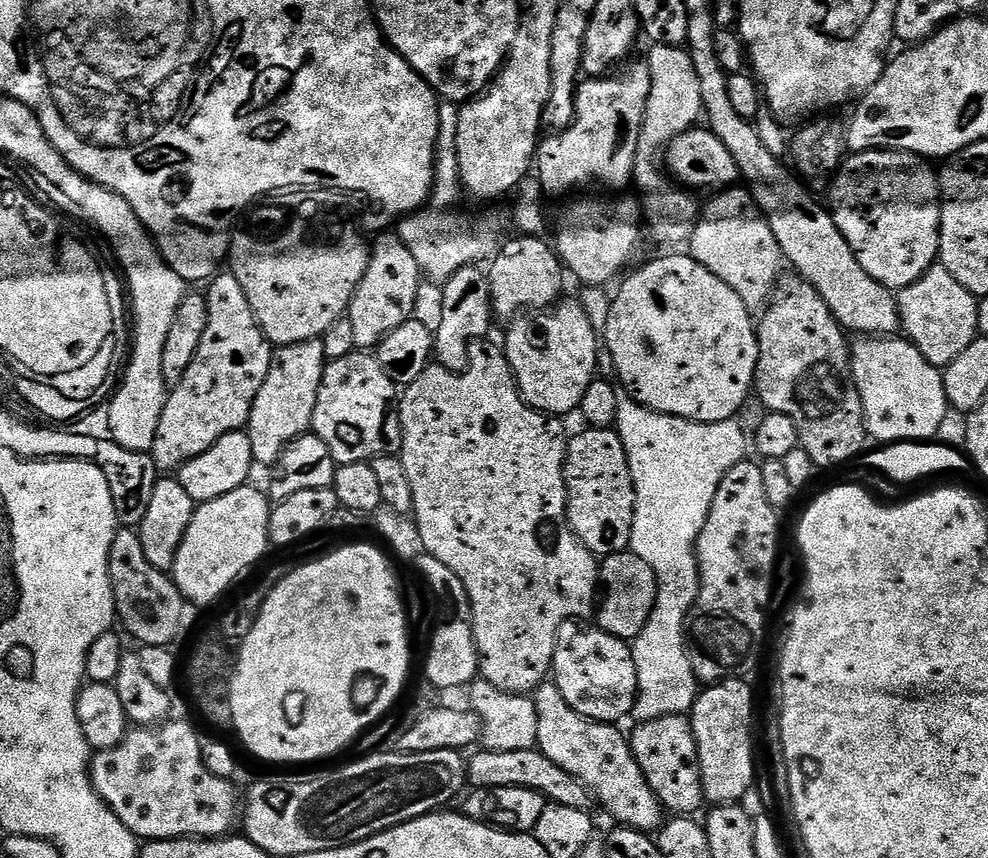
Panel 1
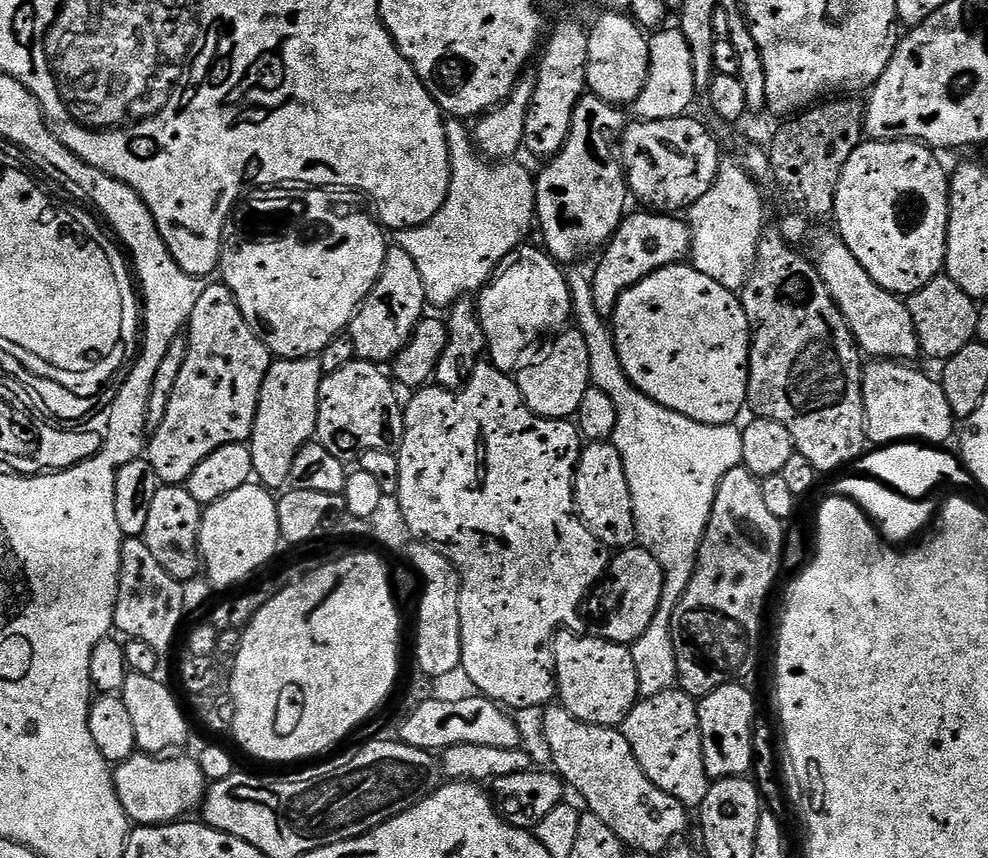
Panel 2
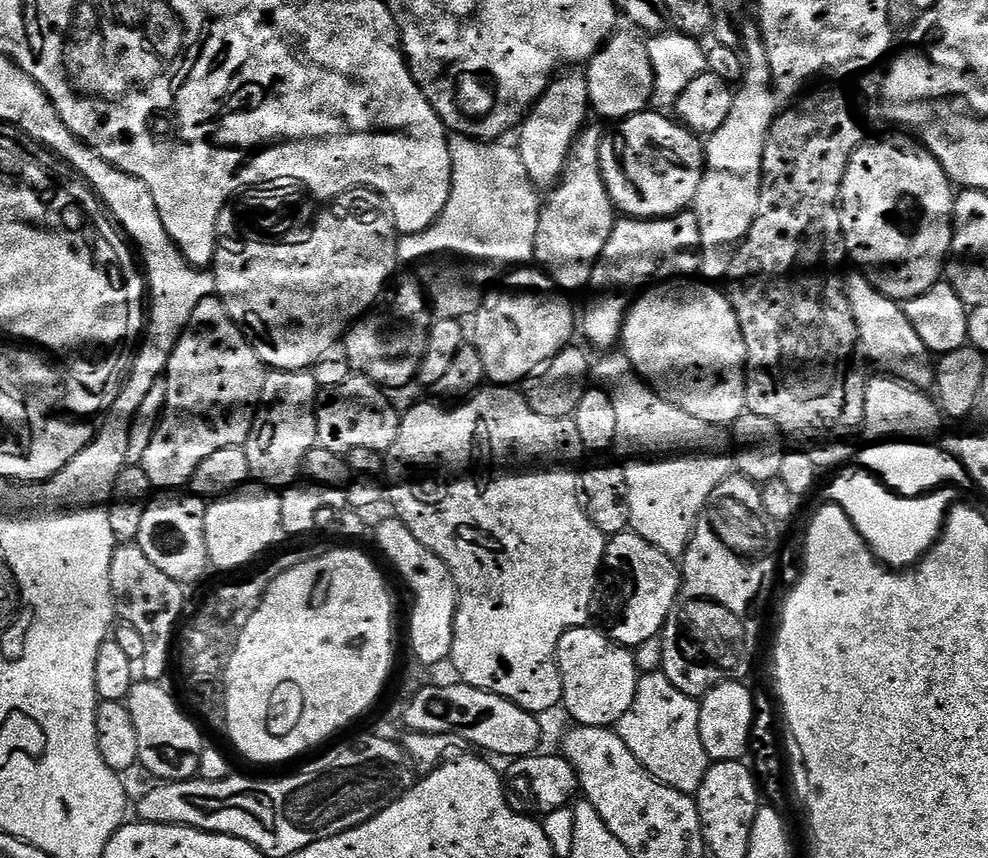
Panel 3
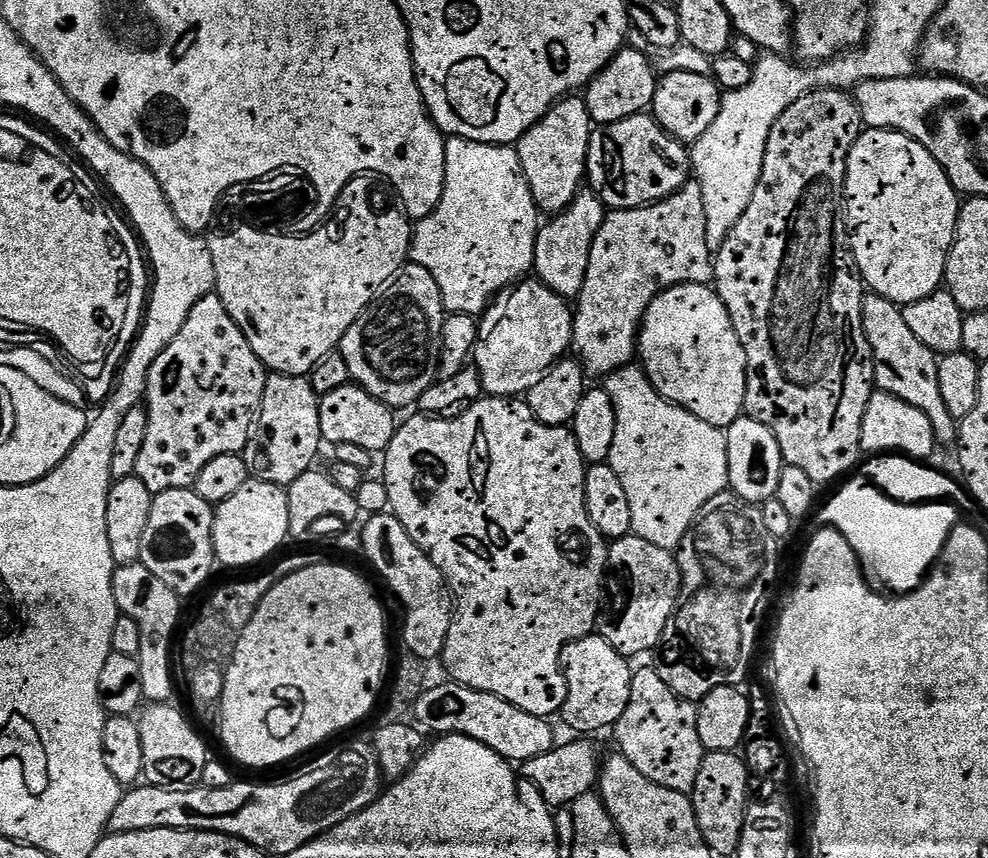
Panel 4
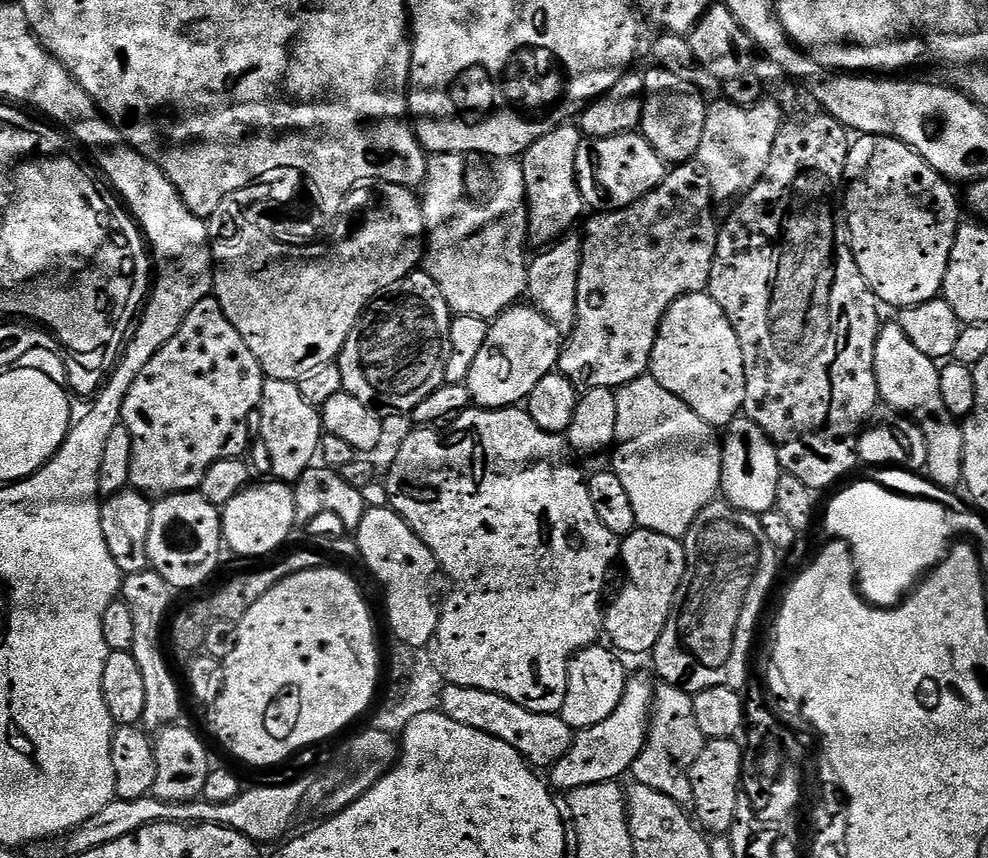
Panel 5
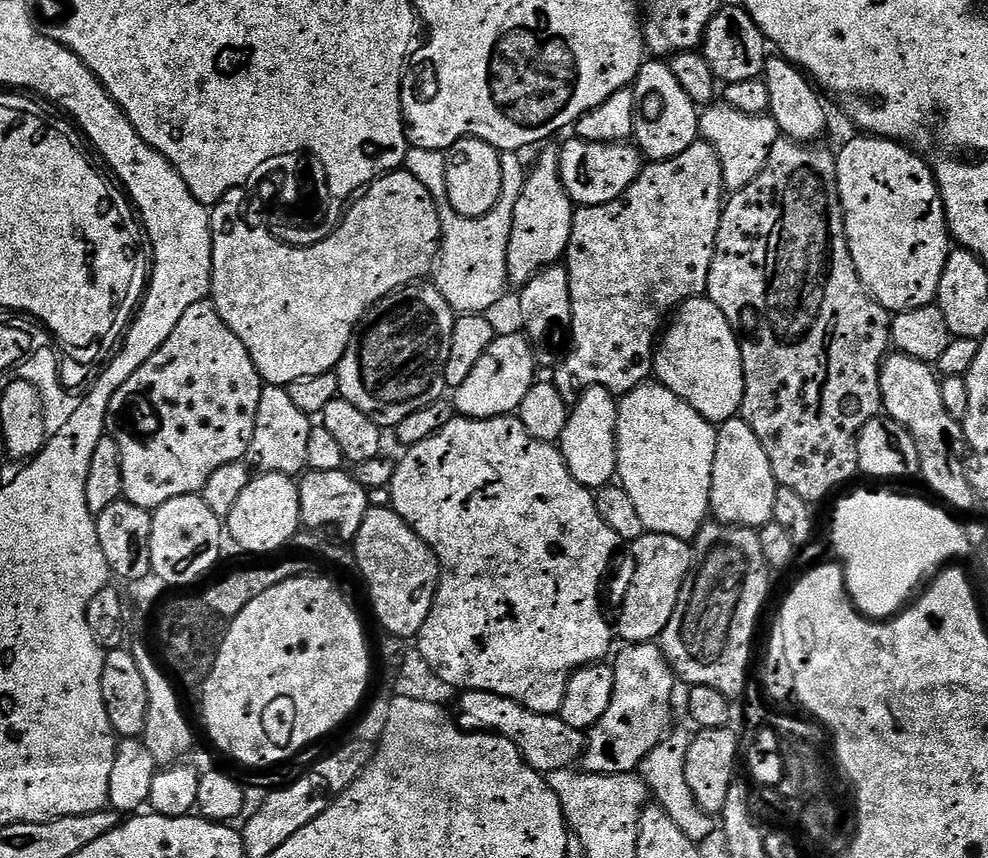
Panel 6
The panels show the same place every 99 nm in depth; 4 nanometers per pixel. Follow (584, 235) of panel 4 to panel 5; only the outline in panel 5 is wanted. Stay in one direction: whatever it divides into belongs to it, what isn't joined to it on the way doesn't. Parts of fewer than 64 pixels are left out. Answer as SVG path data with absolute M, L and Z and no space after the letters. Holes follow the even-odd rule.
M569 234L560 237L555 244L549 244L547 248L537 251L535 253L537 256L533 255L528 261L527 299L531 307L537 308L544 314L564 338L572 335L578 318L576 299L578 298L578 274L583 249L581 237Z

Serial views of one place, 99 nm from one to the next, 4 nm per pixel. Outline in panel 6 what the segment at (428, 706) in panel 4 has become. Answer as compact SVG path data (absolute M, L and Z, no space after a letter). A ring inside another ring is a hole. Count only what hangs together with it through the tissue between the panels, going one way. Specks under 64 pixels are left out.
M465 691L460 700L460 708L468 720L473 720L477 729L494 732L496 735L514 742L514 746L522 754L522 758L530 767L541 774L554 770L573 767L583 757L586 736L581 729L566 726L559 715L547 716L541 712L530 710L518 702L493 692Z

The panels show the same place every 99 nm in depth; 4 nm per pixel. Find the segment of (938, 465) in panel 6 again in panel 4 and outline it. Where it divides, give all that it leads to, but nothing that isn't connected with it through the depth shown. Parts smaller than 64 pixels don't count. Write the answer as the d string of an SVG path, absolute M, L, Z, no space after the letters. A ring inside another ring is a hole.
M875 294L865 295L862 326L868 335L872 365L876 367L875 387L922 410L926 418L930 418L930 426L936 435L937 445L955 445L958 440L958 421L952 417L950 410L946 410L942 390L938 387L940 362L937 353L922 346L922 342L918 342L917 336L910 331L910 326L906 326L903 307Z

